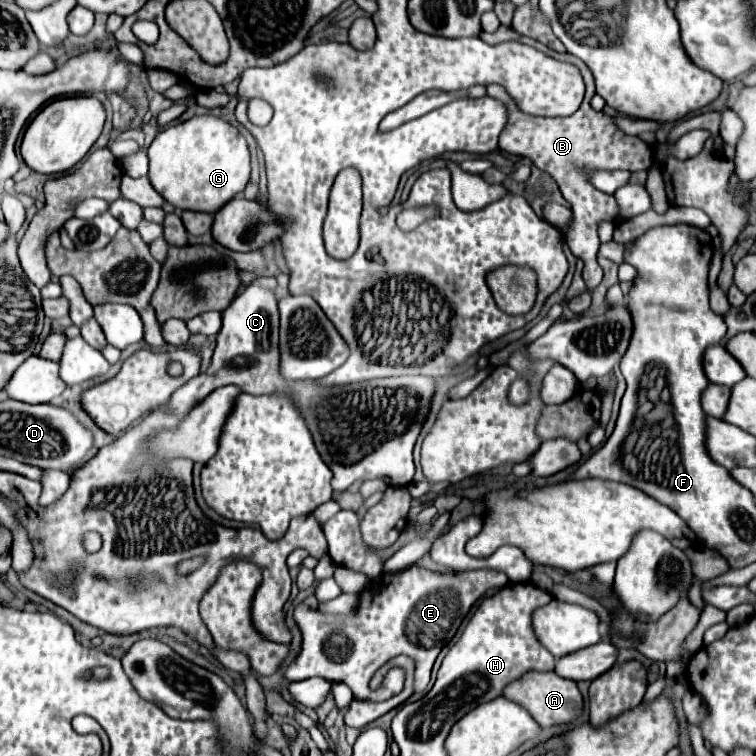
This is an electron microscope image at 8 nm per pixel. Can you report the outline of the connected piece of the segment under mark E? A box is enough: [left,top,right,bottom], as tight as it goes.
[286,565,508,701]

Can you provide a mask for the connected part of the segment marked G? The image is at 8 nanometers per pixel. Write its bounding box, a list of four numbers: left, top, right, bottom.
[148,115,250,213]

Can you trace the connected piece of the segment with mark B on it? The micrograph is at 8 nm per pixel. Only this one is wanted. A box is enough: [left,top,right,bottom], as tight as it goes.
[480,27,652,289]

